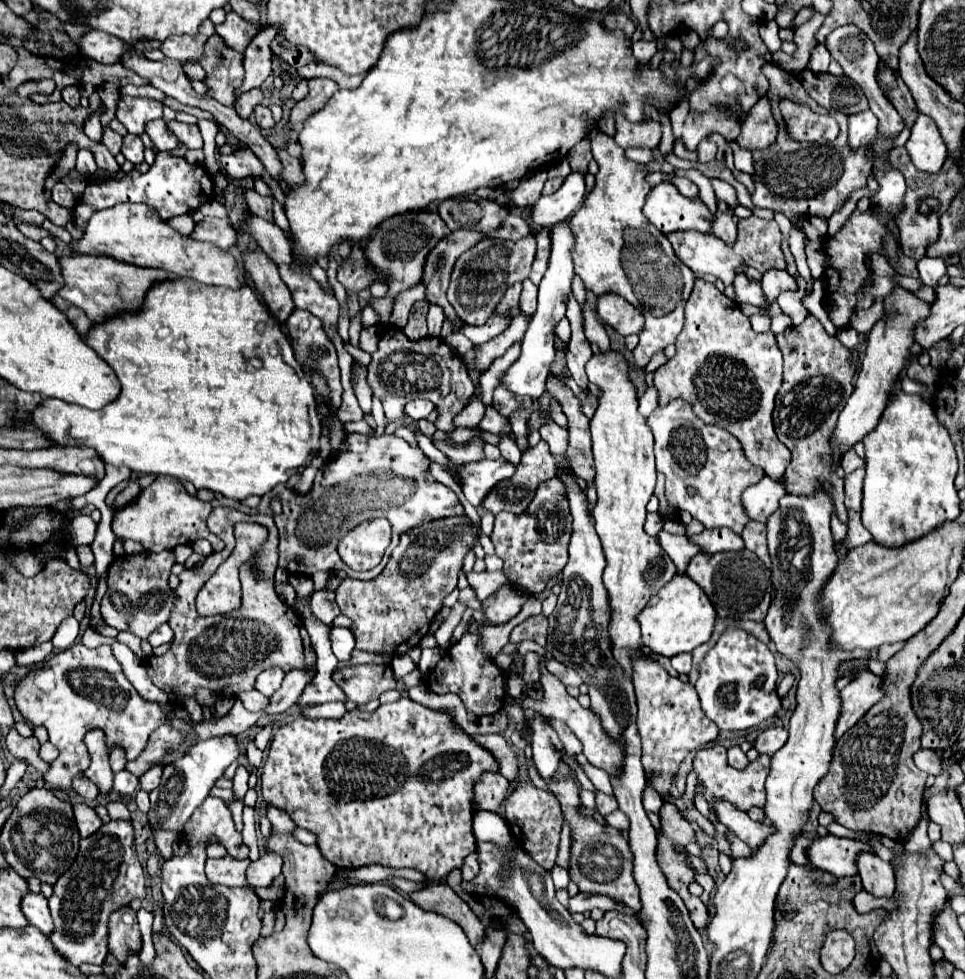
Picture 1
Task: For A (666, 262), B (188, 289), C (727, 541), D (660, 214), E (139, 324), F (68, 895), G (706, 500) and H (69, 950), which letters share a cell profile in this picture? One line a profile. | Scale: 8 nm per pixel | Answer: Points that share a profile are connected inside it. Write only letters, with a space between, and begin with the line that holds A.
A
B E
C
D
F H
G

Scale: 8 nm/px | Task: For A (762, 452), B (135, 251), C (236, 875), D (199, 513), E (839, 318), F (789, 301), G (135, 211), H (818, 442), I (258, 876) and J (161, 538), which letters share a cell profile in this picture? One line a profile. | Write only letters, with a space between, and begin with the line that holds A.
A
B G
C
D J
E
F
H
I

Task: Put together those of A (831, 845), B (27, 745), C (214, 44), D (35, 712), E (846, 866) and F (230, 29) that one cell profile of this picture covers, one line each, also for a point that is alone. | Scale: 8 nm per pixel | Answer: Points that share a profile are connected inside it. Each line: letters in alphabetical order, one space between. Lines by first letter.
A E
B
C
D
F

